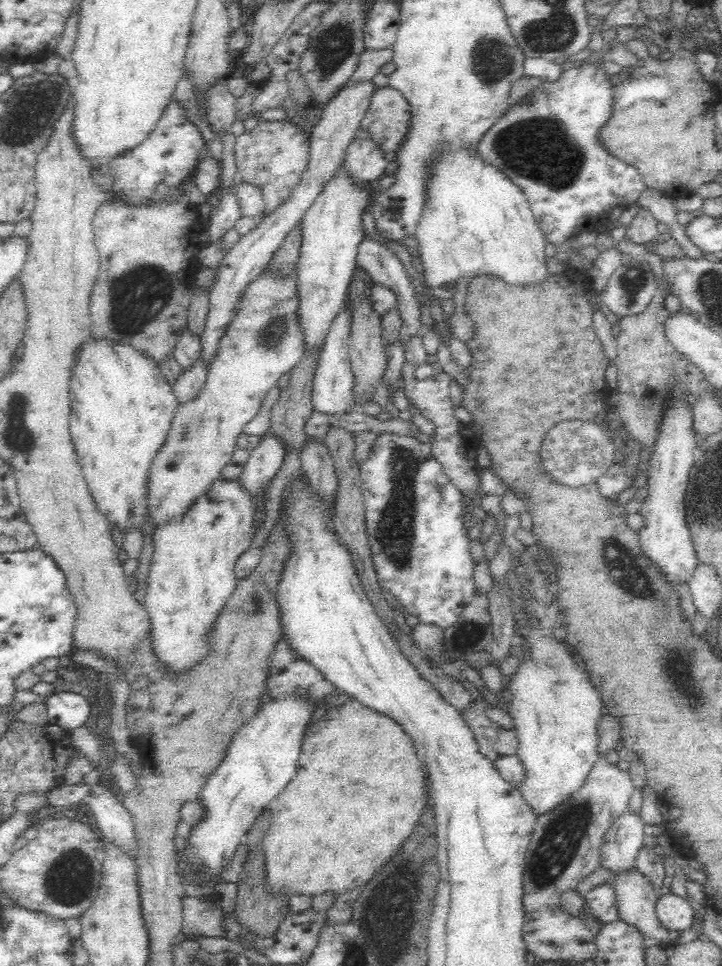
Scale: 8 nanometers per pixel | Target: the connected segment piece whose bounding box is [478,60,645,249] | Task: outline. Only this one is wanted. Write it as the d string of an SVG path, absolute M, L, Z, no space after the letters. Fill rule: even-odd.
M598 62L566 65L556 82L544 82L509 106L502 116L482 136L478 151L482 158L504 171L522 188L536 217L545 242L558 249L568 243L578 231L602 224L616 206L636 202L645 189L645 182L637 167L610 154L601 140L602 126L612 118L614 92L610 74Z

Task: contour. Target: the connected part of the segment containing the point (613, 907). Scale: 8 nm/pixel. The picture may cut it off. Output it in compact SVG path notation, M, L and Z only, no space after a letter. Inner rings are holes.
M610 883L596 886L584 896L586 909L603 925L619 919L616 894Z

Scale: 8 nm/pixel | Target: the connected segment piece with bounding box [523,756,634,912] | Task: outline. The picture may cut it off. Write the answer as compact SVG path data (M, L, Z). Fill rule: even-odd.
M602 756L596 759L585 781L562 802L538 814L534 830L529 840L529 848L525 853L525 873L523 874L523 904L525 912L535 911L545 906L560 906L560 894L568 888L575 888L591 873L601 866L601 845L609 827L620 814L627 809L634 786L629 770L621 770L617 765L609 763Z

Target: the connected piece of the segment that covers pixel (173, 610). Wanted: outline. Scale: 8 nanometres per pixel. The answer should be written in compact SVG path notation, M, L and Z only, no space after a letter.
M219 477L185 508L181 517L172 517L165 523L154 526L154 552L142 604L151 619L153 647L157 650L158 657L172 669L189 667L205 657L208 647L203 636L210 630L210 625L222 612L221 608L237 585L236 561L252 546L255 509L254 496L248 491L248 487L241 484L239 478Z

